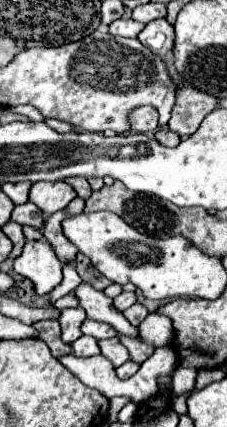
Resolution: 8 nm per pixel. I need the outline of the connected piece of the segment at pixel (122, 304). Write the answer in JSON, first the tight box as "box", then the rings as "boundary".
{"box":[113,291,137,311],"boundary":[[[123,291],[121,295],[117,295],[117,297],[115,297],[115,301],[113,301],[113,303],[115,303],[115,307],[117,307],[119,311],[125,311],[125,309],[127,309],[127,307],[131,307],[135,301],[137,301],[135,293],[125,293],[125,291]]]}

